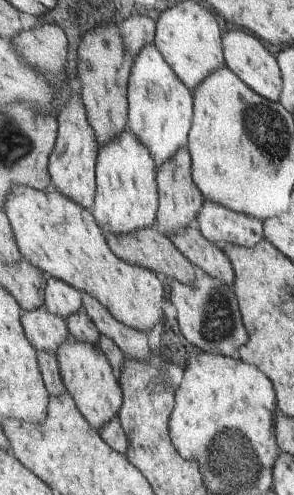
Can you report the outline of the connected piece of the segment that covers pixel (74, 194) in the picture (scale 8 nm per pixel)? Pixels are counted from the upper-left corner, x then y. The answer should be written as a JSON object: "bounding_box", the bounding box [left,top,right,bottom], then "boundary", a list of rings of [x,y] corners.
{"bounding_box":[49,89,101,209],"boundary":[[[79,89],[61,109],[57,120],[58,139],[49,159],[53,183],[70,199],[81,203],[85,208],[92,209],[97,194],[97,157],[101,145],[95,129],[89,122],[87,109]]]}

